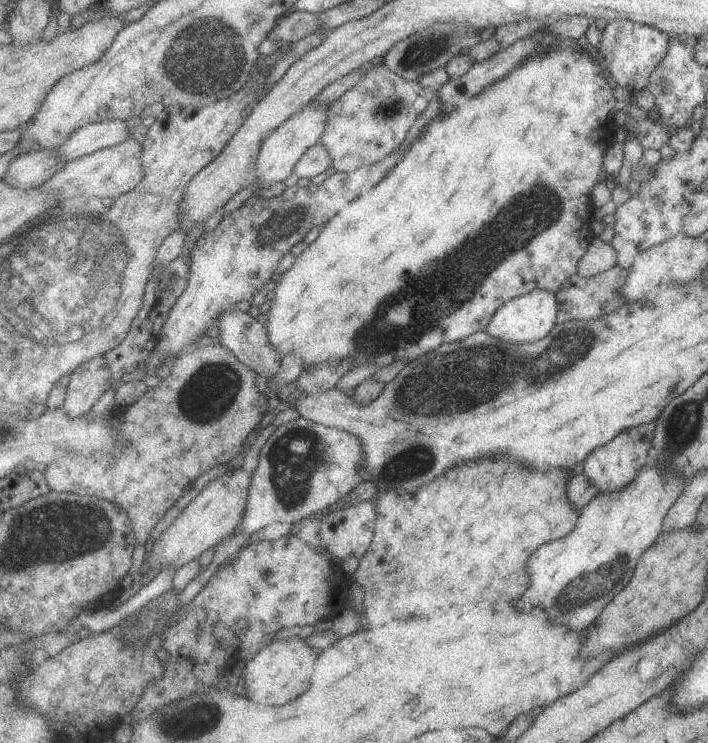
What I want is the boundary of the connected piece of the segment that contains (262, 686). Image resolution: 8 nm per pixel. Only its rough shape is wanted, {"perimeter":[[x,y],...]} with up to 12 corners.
{"perimeter":[[278,639],[249,662],[247,696],[281,706],[311,686],[319,650]]}

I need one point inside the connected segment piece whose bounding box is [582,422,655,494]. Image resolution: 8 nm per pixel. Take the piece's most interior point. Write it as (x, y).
(612, 466)

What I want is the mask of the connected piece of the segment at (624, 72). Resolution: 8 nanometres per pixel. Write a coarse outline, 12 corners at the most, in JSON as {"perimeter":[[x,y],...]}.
{"perimeter":[[608,22],[597,51],[633,96],[669,48],[670,34]]}

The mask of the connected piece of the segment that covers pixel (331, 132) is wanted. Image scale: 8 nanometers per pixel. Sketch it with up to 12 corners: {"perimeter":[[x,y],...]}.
{"perimeter":[[371,66],[331,103],[333,167],[353,172],[403,144],[430,91]]}

